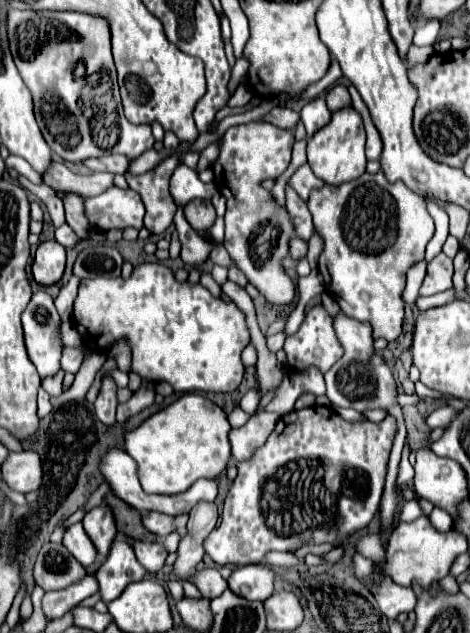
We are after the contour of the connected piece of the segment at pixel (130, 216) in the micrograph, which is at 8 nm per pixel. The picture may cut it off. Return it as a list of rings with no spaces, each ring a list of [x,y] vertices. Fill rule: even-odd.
[[[112,186],[98,196],[84,198],[84,212],[94,232],[108,232],[114,228],[124,230],[128,226],[140,230],[144,226],[144,204],[140,194],[118,186]]]

